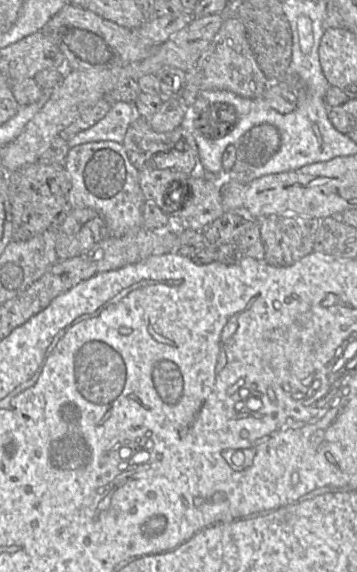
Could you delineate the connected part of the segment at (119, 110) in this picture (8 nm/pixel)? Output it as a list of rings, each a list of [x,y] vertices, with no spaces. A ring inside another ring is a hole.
[[[123,101],[112,102],[111,109],[92,127],[79,132],[68,141],[69,148],[99,141],[123,143],[129,125],[136,118],[133,103]]]

